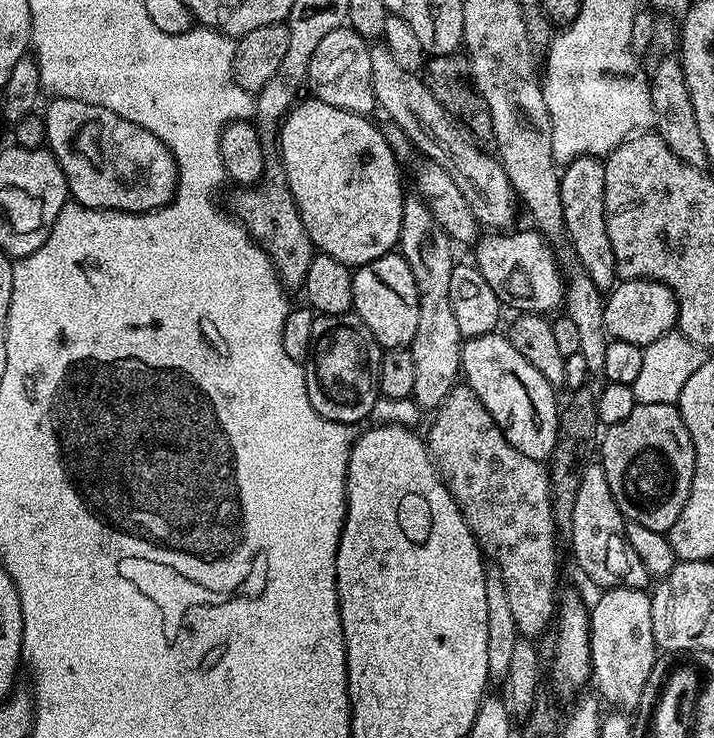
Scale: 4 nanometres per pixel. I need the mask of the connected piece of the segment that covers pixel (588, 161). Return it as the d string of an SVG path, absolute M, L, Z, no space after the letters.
M578 156L567 163L560 176L559 214L566 236L572 239L571 251L584 267L590 282L594 282L594 286L601 290L611 289L618 277L614 250L610 246L604 221L604 166L597 157Z

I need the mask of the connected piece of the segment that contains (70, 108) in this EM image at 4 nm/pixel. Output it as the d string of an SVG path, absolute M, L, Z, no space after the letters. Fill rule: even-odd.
M57 99L52 105L52 120L50 116L50 123L47 125L47 147L50 149L53 156L56 157L58 163L62 166L64 177L68 180L68 190L73 201L77 200L80 204L85 204L85 209L88 210L104 210L100 208L112 208L108 210L119 210L124 214L143 214L153 210L159 210L168 207L172 203L176 195L176 186L178 183L178 169L176 167L176 160L172 153L168 151L160 139L158 139L150 130L146 130L142 126L138 126L134 122L130 122L126 118L122 118L117 113L112 113L110 109L104 109L102 106L90 105L82 101L72 101ZM116 187L120 188L137 188L140 191L140 196L108 196L108 192L112 192Z

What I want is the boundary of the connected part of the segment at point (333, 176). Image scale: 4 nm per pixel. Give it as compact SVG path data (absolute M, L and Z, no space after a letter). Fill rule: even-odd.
M315 98L307 99L301 99L278 128L278 156L284 166L288 193L296 203L308 237L323 255L338 258L338 262L349 266L369 264L389 255L400 243L402 210L406 199L404 188L400 185L401 165L390 150L383 131L375 128L368 116L335 108Z

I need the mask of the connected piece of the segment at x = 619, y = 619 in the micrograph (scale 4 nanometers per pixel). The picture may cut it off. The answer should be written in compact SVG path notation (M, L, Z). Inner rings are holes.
M606 588L590 608L590 658L592 659L591 683L596 683L595 691L601 701L609 700L620 710L636 710L640 707L642 686L650 678L650 670L658 659L658 649L654 642L654 632L650 626L651 595L643 588Z

